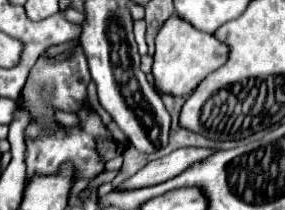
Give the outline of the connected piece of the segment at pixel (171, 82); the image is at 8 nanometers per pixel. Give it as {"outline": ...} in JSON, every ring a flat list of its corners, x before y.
{"outline":[[170,16,166,24,160,28,156,36,156,54,154,54,154,88,160,94,168,96,190,96,190,92,204,80,210,72,220,68,226,62,228,48,212,34,198,32,192,24,178,20,178,16]]}

